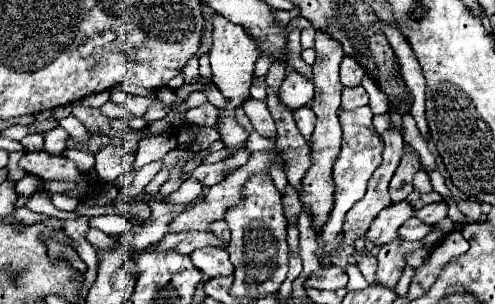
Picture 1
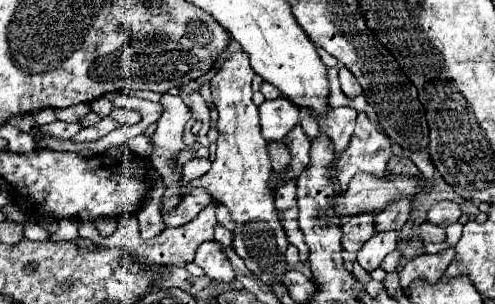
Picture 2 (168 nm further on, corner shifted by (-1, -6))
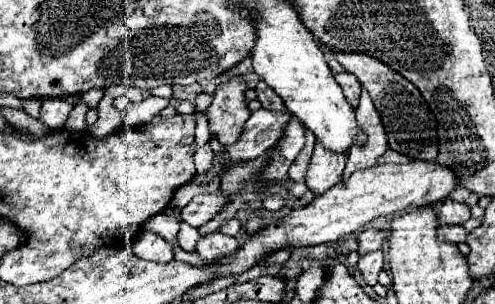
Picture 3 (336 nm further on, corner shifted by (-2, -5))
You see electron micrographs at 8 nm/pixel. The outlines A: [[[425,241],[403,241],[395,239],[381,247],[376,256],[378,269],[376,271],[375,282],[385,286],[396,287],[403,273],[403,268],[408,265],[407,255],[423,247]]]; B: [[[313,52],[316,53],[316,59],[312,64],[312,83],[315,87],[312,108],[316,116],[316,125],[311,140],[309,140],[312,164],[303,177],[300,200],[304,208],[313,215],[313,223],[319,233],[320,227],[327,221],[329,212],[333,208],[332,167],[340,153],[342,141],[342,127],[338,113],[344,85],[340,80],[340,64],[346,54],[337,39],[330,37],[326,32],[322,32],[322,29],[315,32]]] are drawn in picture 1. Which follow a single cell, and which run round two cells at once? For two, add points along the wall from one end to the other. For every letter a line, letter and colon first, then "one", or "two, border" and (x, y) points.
A: one
B: one

